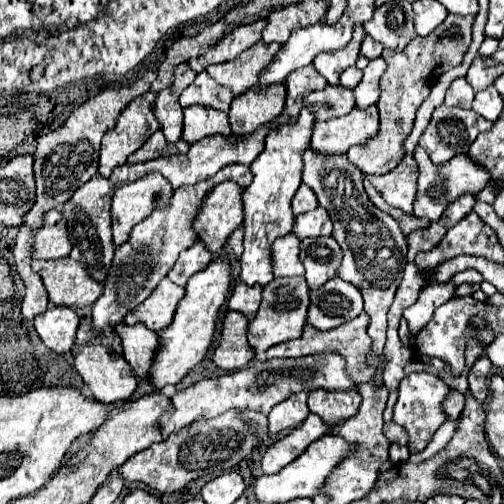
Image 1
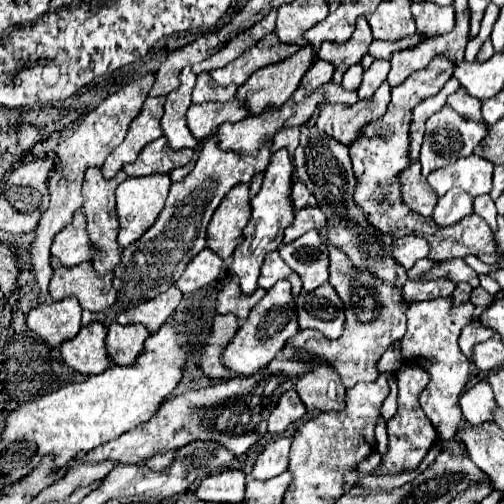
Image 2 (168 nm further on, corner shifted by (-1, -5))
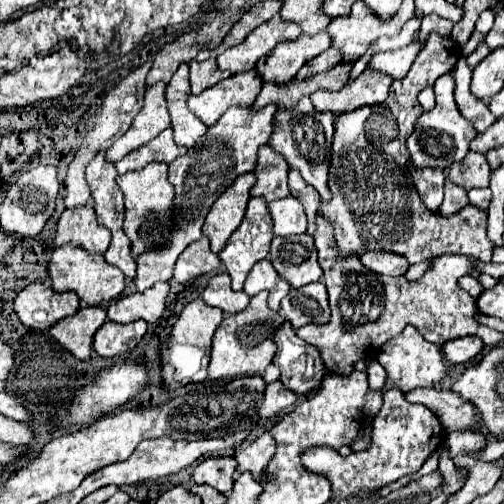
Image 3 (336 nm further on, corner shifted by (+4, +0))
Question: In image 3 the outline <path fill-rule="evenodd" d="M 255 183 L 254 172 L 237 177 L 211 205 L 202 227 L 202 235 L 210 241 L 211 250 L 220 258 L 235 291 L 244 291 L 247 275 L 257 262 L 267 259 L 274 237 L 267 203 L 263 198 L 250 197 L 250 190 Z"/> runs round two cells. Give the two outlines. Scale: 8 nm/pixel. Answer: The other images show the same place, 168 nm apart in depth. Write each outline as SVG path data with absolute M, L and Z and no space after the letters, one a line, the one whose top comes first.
M248 172L235 179L211 205L202 235L210 241L210 247L217 254L227 243L227 239L239 228L250 200L250 190L256 183L254 172Z
M250 197L241 225L227 239L227 243L221 251L217 253L223 268L231 278L233 290L244 291L245 280L250 270L257 262L267 259L273 237L272 219L267 203L263 201L263 198Z

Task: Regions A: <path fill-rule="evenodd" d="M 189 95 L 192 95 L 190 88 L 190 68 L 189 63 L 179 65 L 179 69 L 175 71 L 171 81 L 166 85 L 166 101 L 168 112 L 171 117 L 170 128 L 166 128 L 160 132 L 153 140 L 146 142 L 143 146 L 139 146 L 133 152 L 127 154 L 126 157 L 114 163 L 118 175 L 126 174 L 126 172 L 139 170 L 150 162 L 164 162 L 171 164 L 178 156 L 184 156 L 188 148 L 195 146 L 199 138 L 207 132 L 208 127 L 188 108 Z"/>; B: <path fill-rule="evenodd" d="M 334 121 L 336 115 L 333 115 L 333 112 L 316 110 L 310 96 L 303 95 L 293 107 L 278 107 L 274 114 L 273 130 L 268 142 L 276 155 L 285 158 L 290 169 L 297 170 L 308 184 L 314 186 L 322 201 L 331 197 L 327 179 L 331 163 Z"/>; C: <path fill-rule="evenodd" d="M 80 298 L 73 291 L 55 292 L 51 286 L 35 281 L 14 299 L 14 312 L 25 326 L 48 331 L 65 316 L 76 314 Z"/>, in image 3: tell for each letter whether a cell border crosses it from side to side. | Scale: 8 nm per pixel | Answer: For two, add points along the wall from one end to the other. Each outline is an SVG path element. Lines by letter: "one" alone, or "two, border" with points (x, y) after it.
A: two, border (171, 126), (174, 141), (187, 149)
B: one
C: one

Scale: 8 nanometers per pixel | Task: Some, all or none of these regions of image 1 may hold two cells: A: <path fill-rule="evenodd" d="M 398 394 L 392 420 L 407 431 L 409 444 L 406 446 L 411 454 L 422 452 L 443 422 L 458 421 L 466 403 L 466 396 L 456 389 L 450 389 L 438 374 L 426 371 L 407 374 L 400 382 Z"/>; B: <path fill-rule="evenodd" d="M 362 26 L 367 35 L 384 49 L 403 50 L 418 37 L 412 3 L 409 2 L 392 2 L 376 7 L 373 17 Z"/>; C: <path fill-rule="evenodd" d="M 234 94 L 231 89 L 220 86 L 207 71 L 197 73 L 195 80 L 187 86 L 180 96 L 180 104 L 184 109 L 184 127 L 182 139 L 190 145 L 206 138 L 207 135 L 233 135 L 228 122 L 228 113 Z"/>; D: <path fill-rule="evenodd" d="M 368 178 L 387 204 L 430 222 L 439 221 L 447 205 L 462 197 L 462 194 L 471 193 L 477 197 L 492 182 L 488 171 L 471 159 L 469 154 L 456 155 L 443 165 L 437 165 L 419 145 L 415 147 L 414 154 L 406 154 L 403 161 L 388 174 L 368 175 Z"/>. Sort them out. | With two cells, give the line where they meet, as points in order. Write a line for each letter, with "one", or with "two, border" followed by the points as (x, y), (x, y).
A: two, border (450, 389), (441, 403), (446, 419)
B: one
C: two, border (184, 109), (191, 104), (199, 104), (227, 113)
D: two, border (414, 154), (417, 166), (417, 186), (412, 214)

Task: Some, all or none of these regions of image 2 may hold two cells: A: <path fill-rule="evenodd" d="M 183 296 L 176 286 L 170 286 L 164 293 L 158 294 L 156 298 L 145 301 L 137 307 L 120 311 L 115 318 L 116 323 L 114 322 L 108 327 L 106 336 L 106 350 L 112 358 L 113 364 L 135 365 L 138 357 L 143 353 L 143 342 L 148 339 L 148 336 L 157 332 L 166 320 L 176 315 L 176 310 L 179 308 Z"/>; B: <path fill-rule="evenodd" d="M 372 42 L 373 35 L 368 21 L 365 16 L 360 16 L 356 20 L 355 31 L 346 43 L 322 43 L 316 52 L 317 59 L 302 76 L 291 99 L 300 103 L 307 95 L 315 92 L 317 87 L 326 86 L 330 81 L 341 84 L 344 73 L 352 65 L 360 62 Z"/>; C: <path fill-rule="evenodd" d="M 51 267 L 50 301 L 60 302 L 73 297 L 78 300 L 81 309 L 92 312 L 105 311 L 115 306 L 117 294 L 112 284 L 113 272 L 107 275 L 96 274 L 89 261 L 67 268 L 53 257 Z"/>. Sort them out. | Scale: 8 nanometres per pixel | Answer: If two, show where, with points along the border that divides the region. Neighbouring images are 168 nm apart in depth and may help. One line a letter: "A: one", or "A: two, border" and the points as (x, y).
A: two, border (116, 322), (124, 325), (137, 323), (151, 333)
B: two, border (317, 58), (319, 57), (327, 61), (332, 66), (332, 80)
C: one

